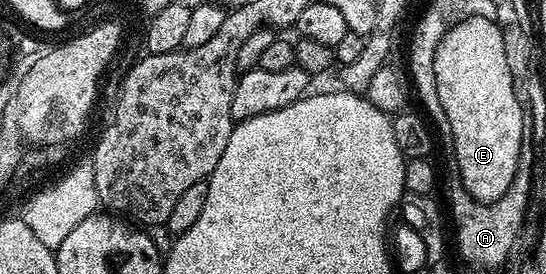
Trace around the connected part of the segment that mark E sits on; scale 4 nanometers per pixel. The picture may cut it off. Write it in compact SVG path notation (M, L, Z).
M471 17L446 31L434 55L434 79L438 83L438 103L442 105L512 105L504 109L500 125L496 117L476 121L476 117L452 117L450 148L456 156L456 169L464 180L464 189L473 202L502 199L518 178L520 148L526 133L508 133L508 125L524 124L524 105L516 93L516 84L506 64L502 31L495 21Z

